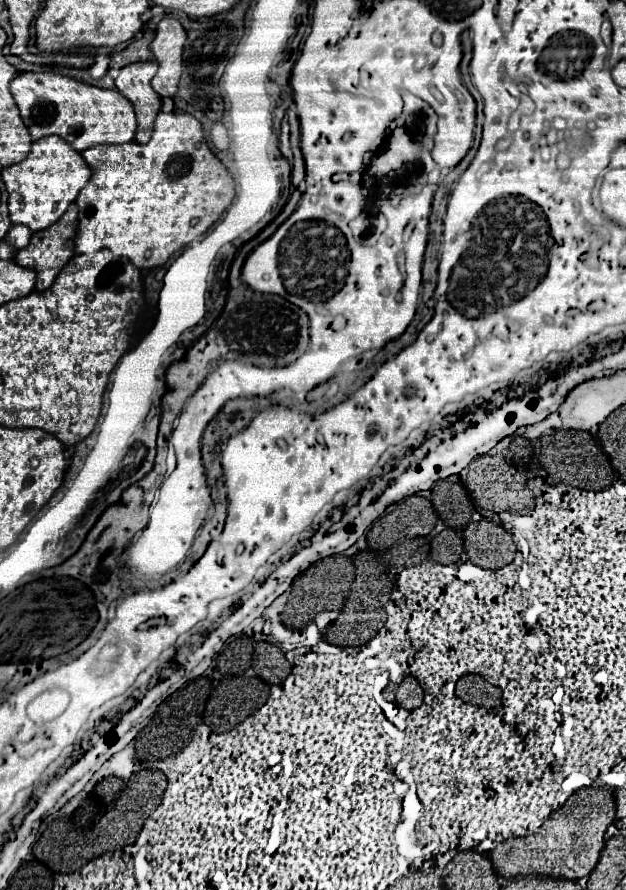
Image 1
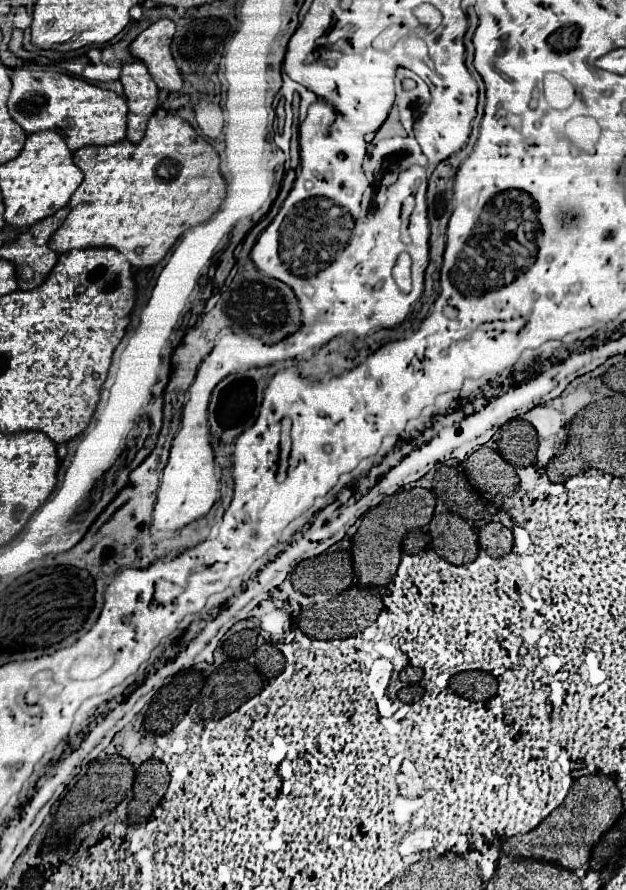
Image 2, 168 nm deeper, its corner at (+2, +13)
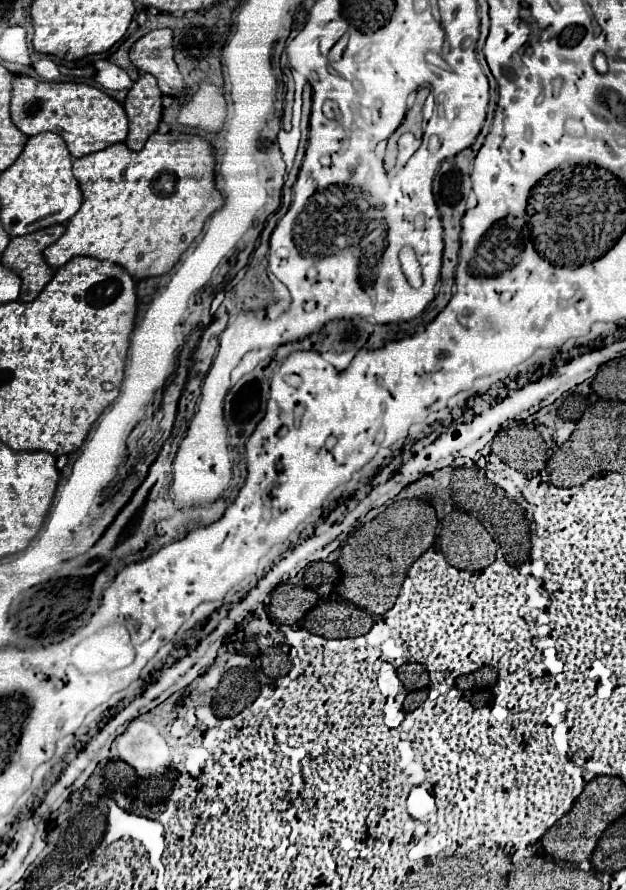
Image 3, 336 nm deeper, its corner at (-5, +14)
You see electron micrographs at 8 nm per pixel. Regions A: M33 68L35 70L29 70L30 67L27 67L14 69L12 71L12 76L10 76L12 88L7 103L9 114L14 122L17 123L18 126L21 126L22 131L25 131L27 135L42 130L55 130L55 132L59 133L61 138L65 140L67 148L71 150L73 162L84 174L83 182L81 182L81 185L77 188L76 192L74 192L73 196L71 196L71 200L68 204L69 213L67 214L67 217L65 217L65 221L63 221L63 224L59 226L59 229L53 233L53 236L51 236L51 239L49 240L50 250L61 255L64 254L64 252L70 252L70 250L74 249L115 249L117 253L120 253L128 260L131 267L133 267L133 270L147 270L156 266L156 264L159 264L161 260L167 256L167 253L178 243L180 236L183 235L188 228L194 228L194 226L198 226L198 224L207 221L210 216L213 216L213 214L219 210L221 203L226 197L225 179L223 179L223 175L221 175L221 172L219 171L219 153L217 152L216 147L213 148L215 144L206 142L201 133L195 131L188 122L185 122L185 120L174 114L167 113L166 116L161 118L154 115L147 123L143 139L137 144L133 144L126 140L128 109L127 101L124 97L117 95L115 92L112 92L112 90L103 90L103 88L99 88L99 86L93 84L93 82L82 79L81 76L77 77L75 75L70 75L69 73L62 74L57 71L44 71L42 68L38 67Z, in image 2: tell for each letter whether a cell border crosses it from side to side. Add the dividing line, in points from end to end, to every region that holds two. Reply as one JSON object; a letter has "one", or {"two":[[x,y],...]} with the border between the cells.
{"A":{"two":[[125,139],[108,144],[85,145],[71,152]]}}

